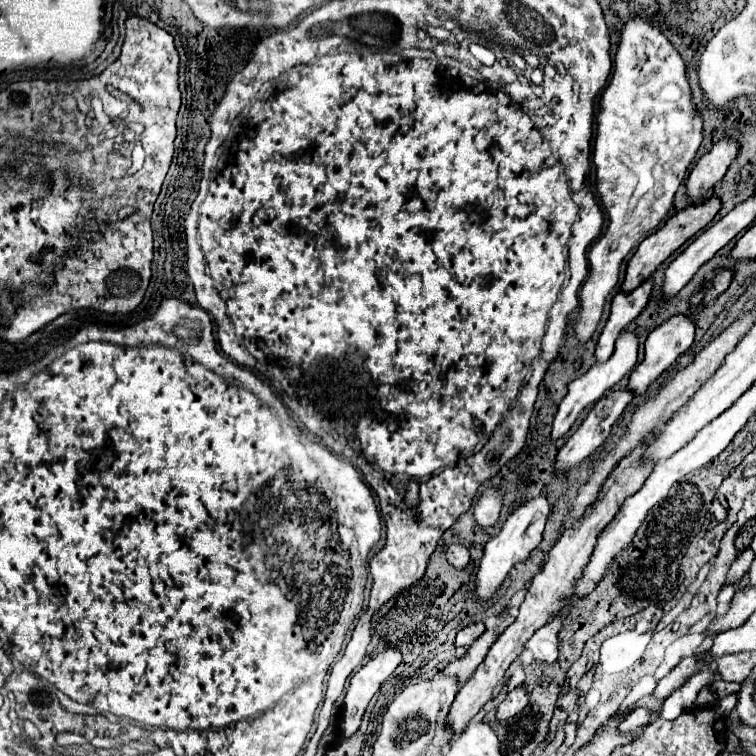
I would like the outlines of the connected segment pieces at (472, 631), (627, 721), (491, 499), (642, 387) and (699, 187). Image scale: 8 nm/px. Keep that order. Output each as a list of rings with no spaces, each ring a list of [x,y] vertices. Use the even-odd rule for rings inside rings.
[[[477,622],[477,624],[469,624],[465,626],[457,638],[455,638],[455,646],[457,646],[457,654],[463,656],[467,652],[467,648],[485,632],[485,624],[483,622]]]
[[[635,708],[619,724],[619,732],[637,732],[639,728],[647,726],[651,722],[651,710],[649,708]]]
[[[495,488],[485,490],[481,500],[475,506],[475,520],[479,526],[493,526],[499,520],[501,512],[501,496]]]
[[[673,316],[655,328],[645,342],[645,358],[631,372],[627,390],[643,394],[695,340],[695,324],[687,316]]]
[[[733,140],[717,142],[709,154],[705,154],[691,170],[687,178],[687,198],[689,204],[705,202],[711,188],[725,176],[729,164],[733,162],[739,146]]]

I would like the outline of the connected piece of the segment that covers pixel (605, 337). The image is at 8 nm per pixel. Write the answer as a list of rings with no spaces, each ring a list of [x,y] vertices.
[[[649,278],[647,282],[643,282],[639,288],[635,288],[631,294],[623,294],[619,292],[613,302],[611,302],[611,316],[599,336],[599,342],[595,346],[595,360],[603,362],[611,358],[613,346],[617,336],[623,332],[623,328],[635,320],[639,316],[639,312],[645,308],[649,294],[653,288],[653,278]]]

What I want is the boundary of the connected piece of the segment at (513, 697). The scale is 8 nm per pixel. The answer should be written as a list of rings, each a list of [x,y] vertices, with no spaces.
[[[523,688],[511,690],[507,694],[507,698],[497,708],[497,720],[507,720],[507,718],[519,714],[527,704],[529,704],[529,698],[527,698],[527,692]]]

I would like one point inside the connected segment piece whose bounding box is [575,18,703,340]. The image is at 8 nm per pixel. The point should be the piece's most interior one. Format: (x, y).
(647, 132)

